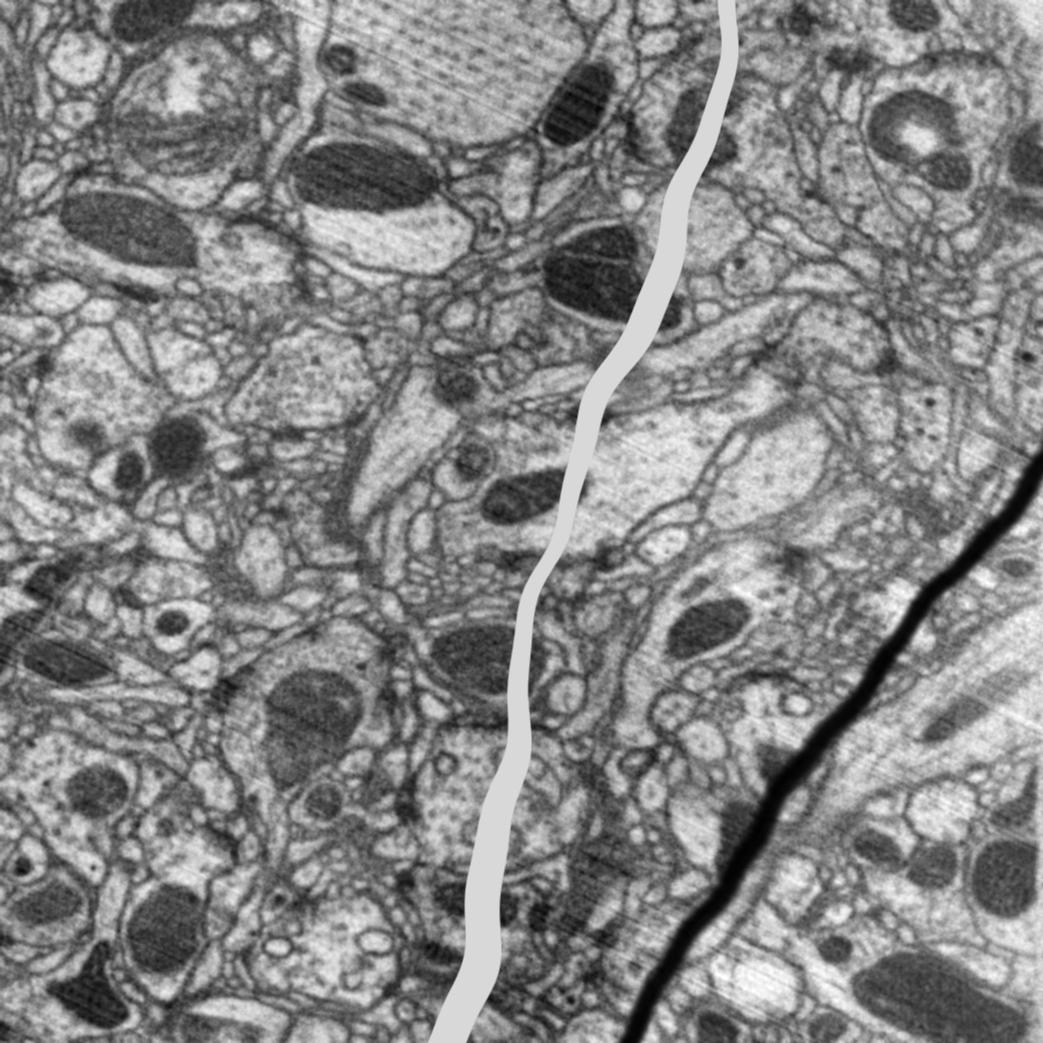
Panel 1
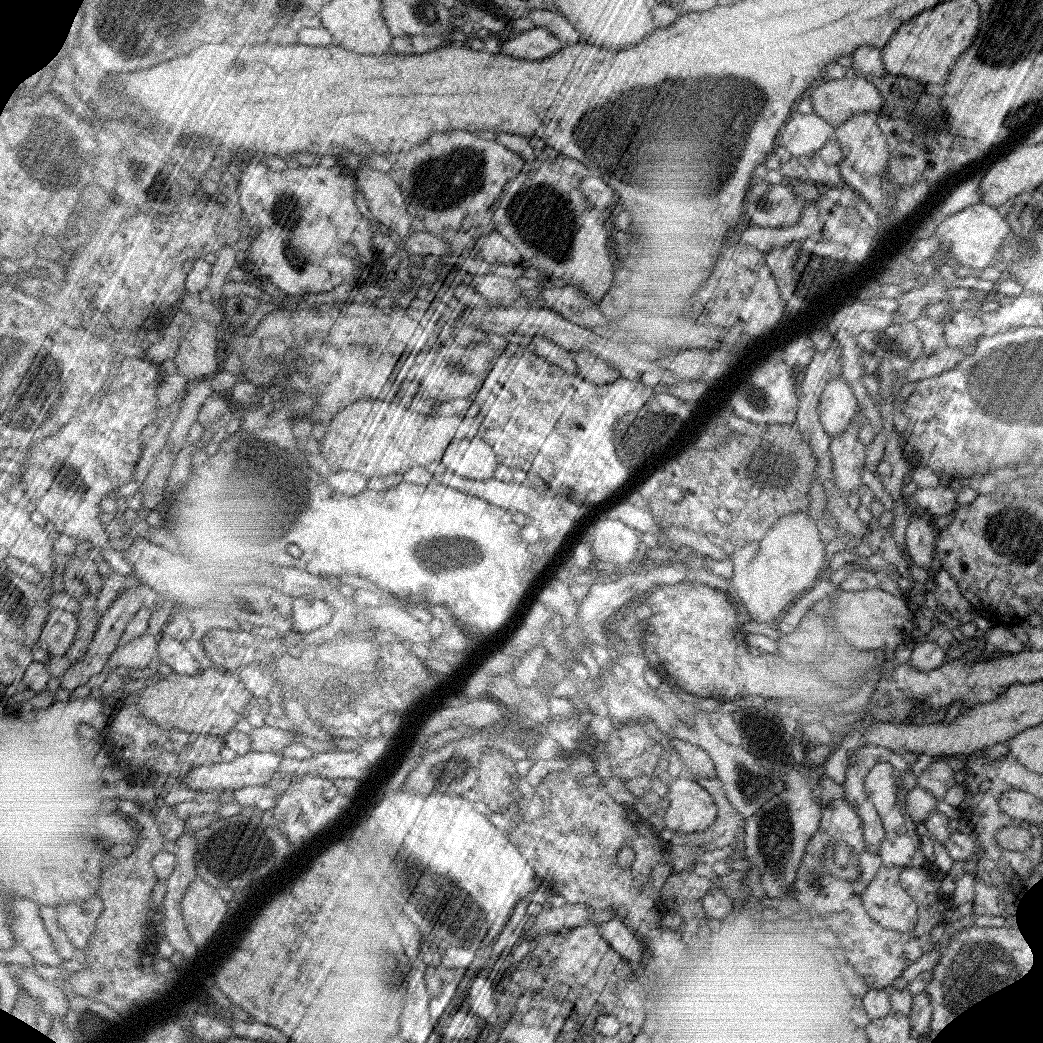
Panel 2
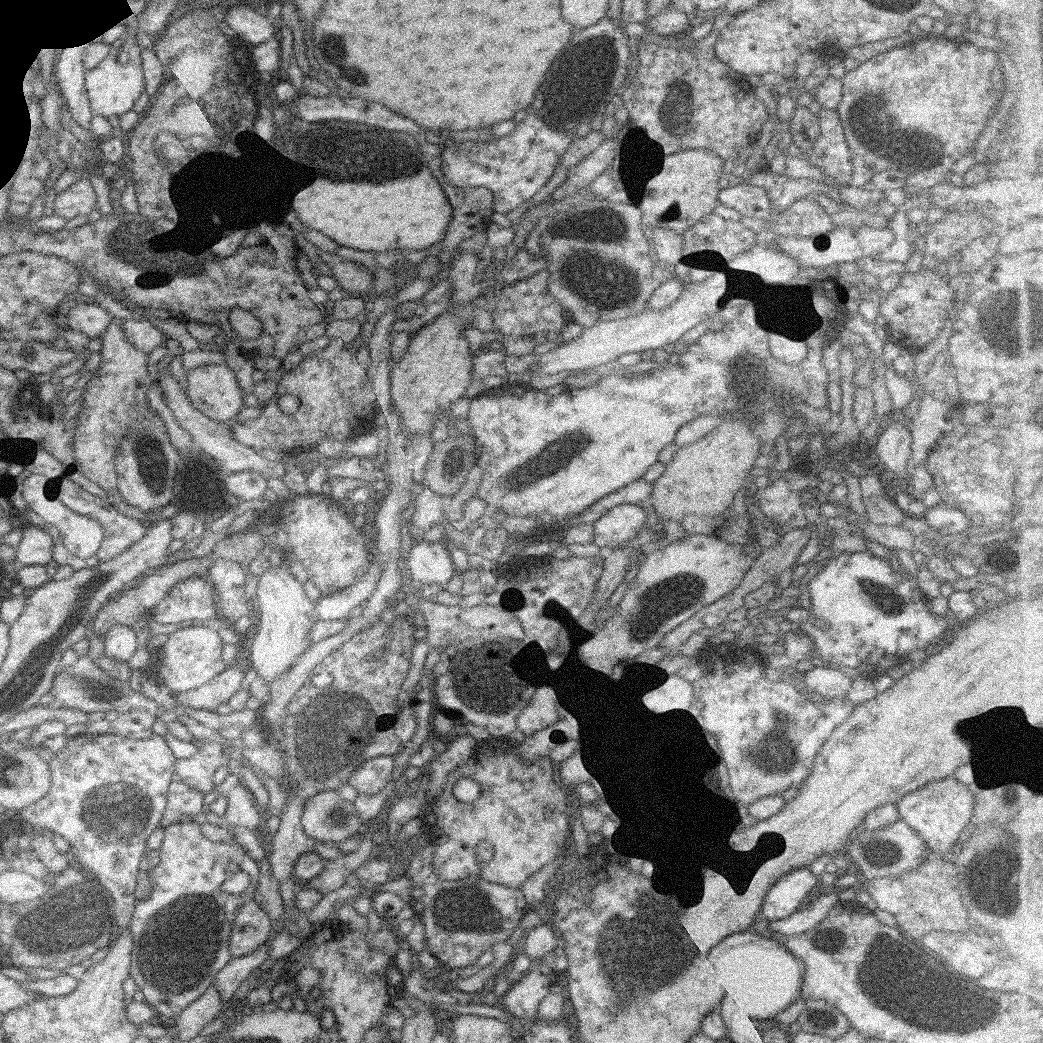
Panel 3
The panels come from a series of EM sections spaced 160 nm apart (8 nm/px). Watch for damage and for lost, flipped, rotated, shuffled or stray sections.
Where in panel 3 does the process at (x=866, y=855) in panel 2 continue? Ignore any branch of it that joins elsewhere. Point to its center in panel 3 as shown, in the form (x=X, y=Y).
(x=16, y=418)

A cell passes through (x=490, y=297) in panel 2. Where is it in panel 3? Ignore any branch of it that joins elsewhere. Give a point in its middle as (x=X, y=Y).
(x=670, y=696)

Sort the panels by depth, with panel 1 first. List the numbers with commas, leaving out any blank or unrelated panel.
1, 3, 2

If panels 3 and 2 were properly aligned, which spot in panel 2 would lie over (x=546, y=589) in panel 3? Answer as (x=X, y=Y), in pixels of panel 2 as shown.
(x=556, y=446)

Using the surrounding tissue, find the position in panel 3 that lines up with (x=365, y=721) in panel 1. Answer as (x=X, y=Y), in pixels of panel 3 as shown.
(x=382, y=737)

